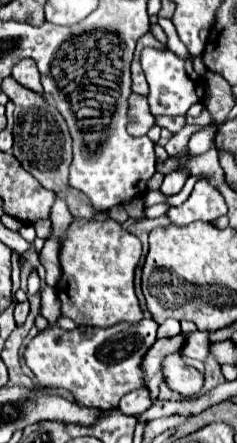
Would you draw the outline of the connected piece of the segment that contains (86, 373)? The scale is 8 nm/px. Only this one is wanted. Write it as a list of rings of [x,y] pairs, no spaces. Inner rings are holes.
[[[142,318],[136,324],[120,322],[110,328],[92,328],[92,326],[78,326],[74,330],[48,328],[30,340],[30,344],[24,350],[24,362],[36,376],[38,386],[64,388],[72,392],[76,402],[90,408],[100,408],[100,410],[116,408],[116,404],[124,394],[132,390],[148,390],[148,386],[144,384],[142,362],[148,348],[152,348],[152,344],[156,342],[156,328],[158,324],[152,318]]]

